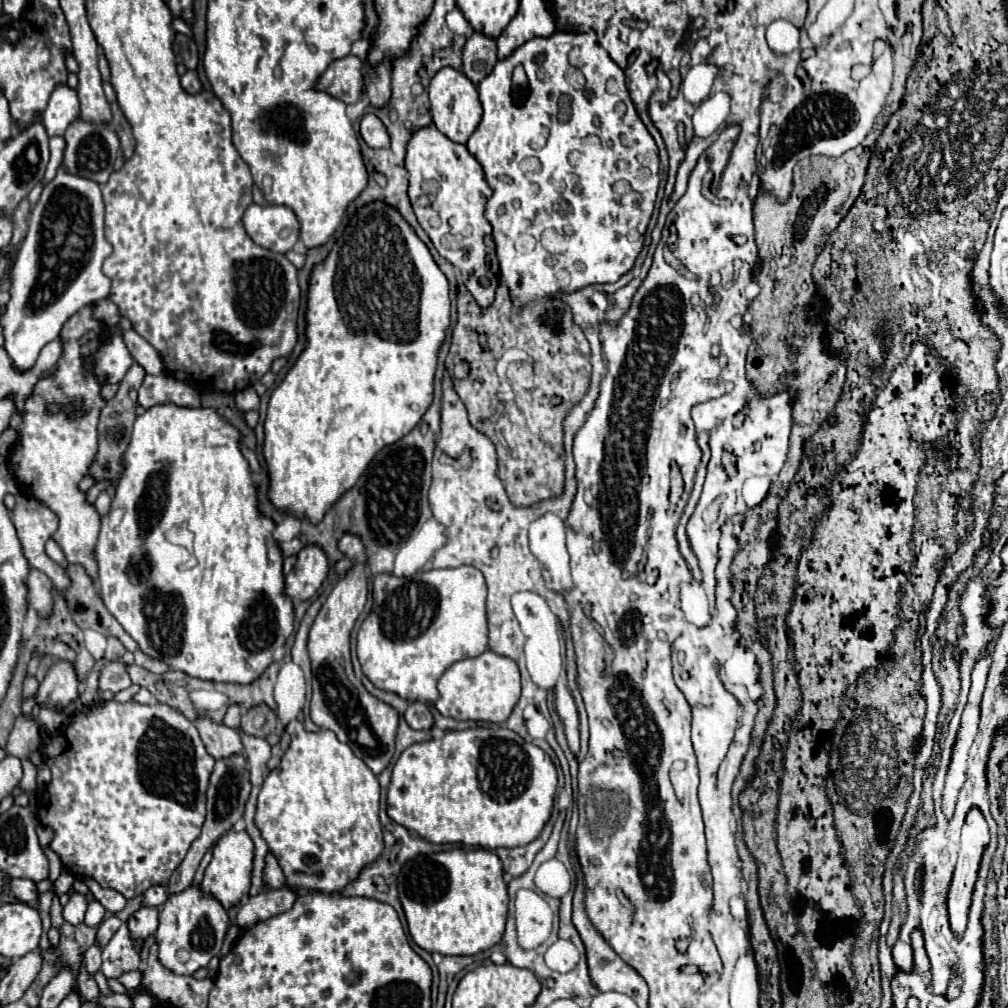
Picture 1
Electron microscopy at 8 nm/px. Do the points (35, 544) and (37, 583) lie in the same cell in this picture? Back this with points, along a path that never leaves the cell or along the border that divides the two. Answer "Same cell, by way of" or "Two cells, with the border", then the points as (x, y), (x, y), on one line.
Two cells, with the border (30, 567), (36, 568), (37, 570), (44, 572), (51, 579), (51, 582), (54, 584), (54, 587)

